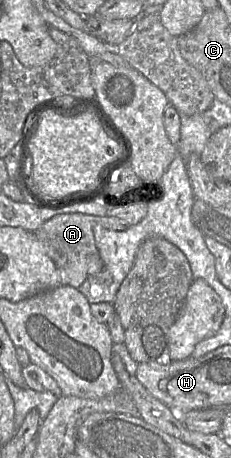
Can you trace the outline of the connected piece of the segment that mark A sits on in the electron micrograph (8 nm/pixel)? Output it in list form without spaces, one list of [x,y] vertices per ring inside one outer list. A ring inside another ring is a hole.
[[[82,213],[58,214],[44,222],[37,236],[60,256],[60,285],[79,289],[85,281],[94,281],[104,287],[112,284],[112,275],[104,269],[96,246],[93,229],[101,225],[109,230],[123,231],[131,227],[125,221],[114,216],[94,216]]]

